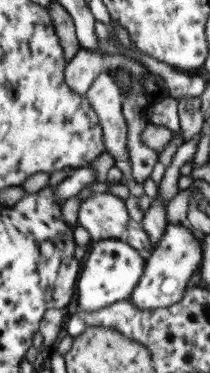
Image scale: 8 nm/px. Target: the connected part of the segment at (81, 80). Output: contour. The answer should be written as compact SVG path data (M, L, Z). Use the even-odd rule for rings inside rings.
M79 49L64 66L63 81L75 95L85 95L98 74L120 69L135 78L146 72L143 65L122 54L99 55L87 49Z

